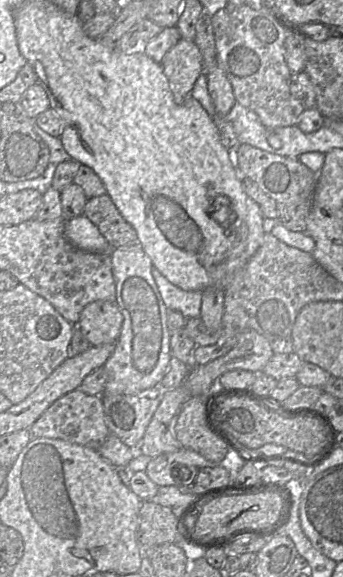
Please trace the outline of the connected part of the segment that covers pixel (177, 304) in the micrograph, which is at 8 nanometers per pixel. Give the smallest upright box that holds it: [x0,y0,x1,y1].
[152,266,202,319]

